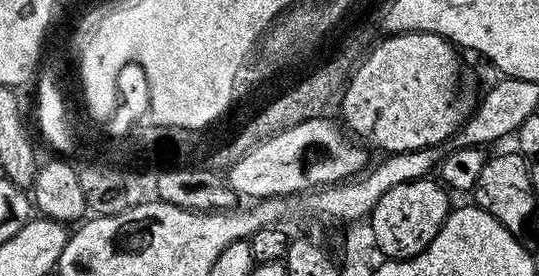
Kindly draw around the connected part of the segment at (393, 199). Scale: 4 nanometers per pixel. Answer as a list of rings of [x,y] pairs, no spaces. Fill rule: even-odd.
[[[425,178],[394,186],[394,190],[386,190],[386,194],[378,198],[378,206],[374,206],[370,217],[370,229],[385,257],[409,260],[412,256],[424,252],[430,242],[434,242],[450,211],[447,194],[449,195],[443,183]]]

